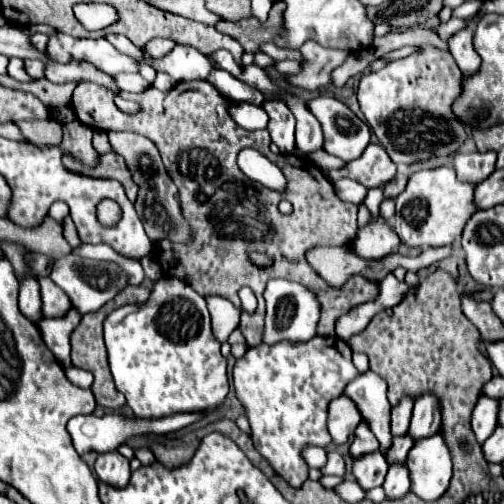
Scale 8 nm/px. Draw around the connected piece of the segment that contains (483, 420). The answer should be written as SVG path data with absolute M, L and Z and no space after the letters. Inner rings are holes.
M479 397L473 415L471 415L471 429L475 433L475 439L479 445L495 431L497 427L497 399Z

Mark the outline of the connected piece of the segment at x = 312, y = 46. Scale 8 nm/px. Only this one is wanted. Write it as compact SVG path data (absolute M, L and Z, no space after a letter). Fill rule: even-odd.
M307 41L299 51L303 55L303 69L299 73L285 75L285 81L307 91L317 91L325 85L331 85L333 69L339 67L349 55L347 51L325 49L313 41Z

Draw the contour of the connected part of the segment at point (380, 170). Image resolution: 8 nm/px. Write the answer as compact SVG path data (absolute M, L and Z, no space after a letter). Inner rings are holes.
M369 143L363 155L355 161L351 161L341 171L325 171L329 181L337 181L341 177L349 177L353 181L359 181L361 185L369 187L383 187L387 181L395 177L395 163L389 159L385 147L377 143Z

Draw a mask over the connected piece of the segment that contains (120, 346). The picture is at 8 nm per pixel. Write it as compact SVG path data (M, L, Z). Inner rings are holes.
M163 277L155 283L151 299L141 305L123 305L115 309L103 323L105 347L109 357L109 369L117 391L127 399L135 417L163 417L181 411L207 411L223 403L229 383L227 383L227 361L221 355L221 345L213 339L209 311L205 299L195 293L185 281L175 277Z

